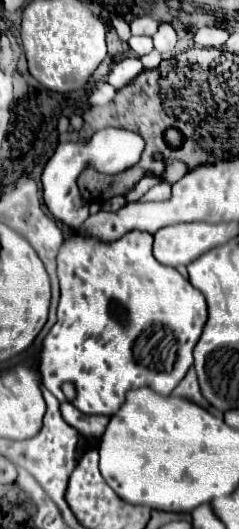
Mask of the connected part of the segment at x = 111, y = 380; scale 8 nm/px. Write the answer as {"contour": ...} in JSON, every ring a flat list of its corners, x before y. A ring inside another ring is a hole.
{"contour":[[132,230,116,242,100,242,74,234,66,238,58,252,60,304,58,322,42,342,40,374,44,386,64,402,64,382,76,386,72,404,82,414,112,416,124,404,128,390,150,386,154,392,168,396,192,366,192,350,206,324,206,300,178,270,162,266,152,256,152,234]]}

